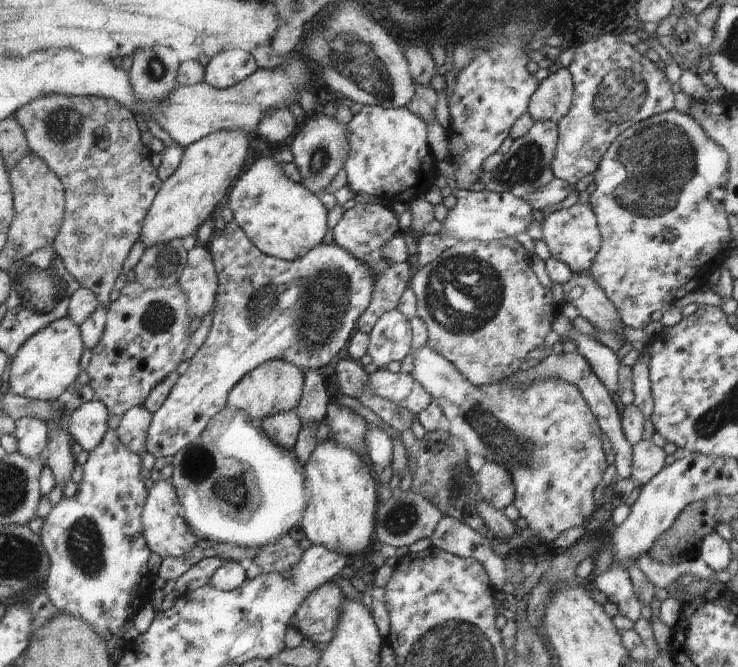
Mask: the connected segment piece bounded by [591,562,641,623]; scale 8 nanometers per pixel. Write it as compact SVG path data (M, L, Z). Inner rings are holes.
M613 562L608 570L600 572L599 575L591 578L591 581L593 589L602 592L608 598L608 602L618 606L620 615L633 623L641 618L640 602L634 593L628 570Z

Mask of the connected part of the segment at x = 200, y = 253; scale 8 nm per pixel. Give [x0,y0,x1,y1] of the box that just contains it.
[179,244,218,320]

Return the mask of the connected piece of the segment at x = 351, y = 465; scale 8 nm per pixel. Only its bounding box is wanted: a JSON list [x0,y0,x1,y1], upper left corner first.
[301,438,380,556]

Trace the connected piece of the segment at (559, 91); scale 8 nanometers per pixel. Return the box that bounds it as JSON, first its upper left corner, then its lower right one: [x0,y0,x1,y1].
[528,68,574,124]

